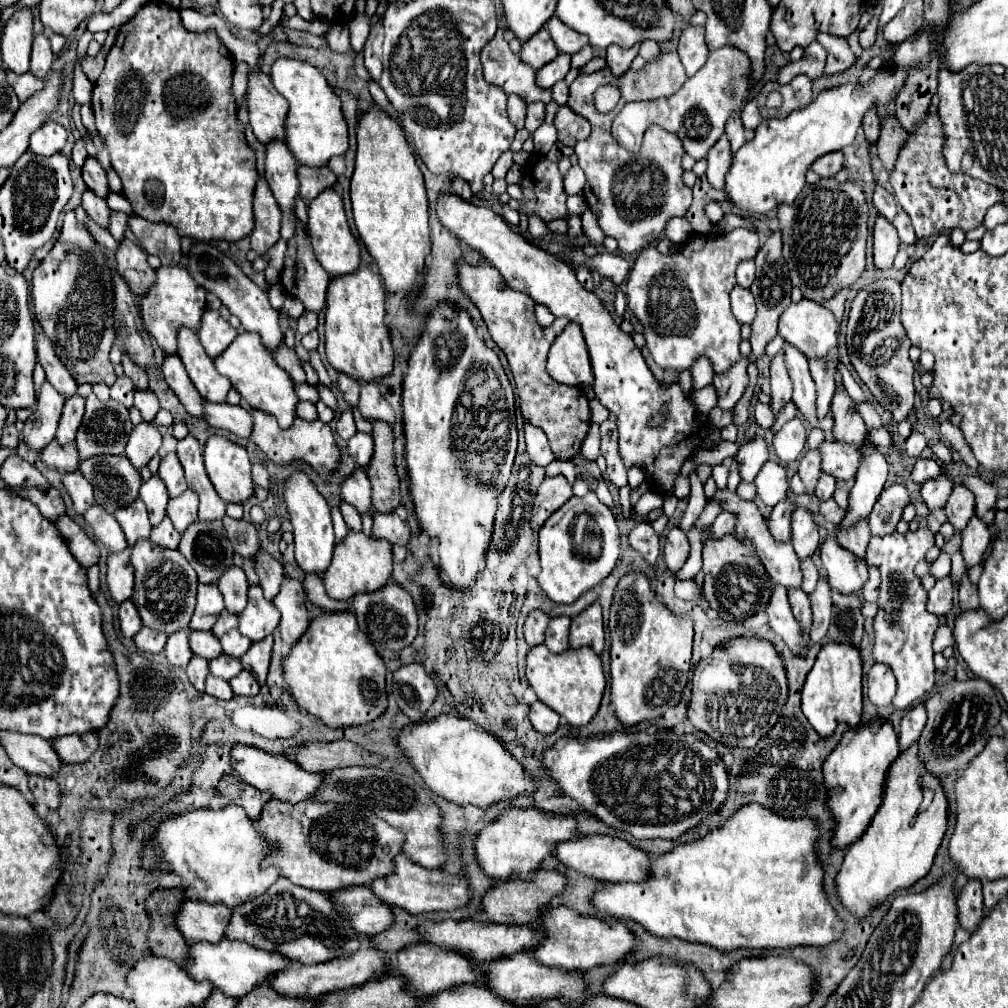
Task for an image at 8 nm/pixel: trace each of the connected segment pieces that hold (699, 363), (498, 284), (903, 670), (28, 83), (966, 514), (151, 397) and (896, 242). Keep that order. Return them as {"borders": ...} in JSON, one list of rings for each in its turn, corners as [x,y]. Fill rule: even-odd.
{"borders":[[[[700,358],[696,360],[696,364],[692,366],[692,376],[694,376],[694,388],[704,388],[704,386],[710,386],[712,384],[712,378],[714,378],[714,370],[712,370],[712,364],[706,360],[706,358]]],[[[462,262],[458,266],[458,284],[472,298],[484,316],[492,340],[504,350],[514,384],[520,394],[520,410],[526,422],[542,428],[550,440],[550,448],[558,460],[572,460],[578,456],[580,446],[590,428],[590,406],[588,398],[580,388],[570,388],[552,382],[546,372],[546,356],[552,340],[570,322],[568,318],[556,318],[550,326],[540,326],[534,316],[534,300],[518,290],[512,290],[502,274],[494,266],[470,266]]],[[[922,526],[918,530],[908,530],[906,534],[888,534],[888,536],[870,536],[868,546],[866,546],[866,556],[864,560],[870,566],[876,566],[882,574],[882,586],[880,586],[880,600],[878,600],[878,614],[874,618],[874,632],[876,632],[876,642],[874,642],[874,658],[878,662],[890,664],[896,680],[898,680],[898,690],[892,700],[892,704],[900,710],[908,708],[912,702],[924,698],[932,688],[934,688],[934,652],[932,652],[932,638],[938,628],[938,618],[934,614],[926,612],[926,590],[920,584],[920,578],[914,574],[914,566],[918,560],[926,556],[926,552],[934,546],[934,534],[930,528]]],[[[8,72],[8,84],[14,88],[20,102],[26,102],[32,94],[36,94],[44,88],[44,80],[32,76],[32,72],[26,72],[20,76],[14,72]]],[[[956,484],[950,498],[948,498],[948,504],[944,506],[946,514],[948,514],[948,522],[956,528],[956,530],[962,530],[968,520],[974,516],[974,494],[968,486],[964,484]]],[[[148,388],[148,390],[136,390],[136,396],[134,396],[134,406],[140,410],[142,418],[146,422],[152,422],[154,416],[158,414],[160,410],[160,404],[158,404],[158,398],[156,394]]],[[[878,216],[874,226],[874,264],[880,270],[888,270],[900,248],[900,238],[896,228],[884,218]]]]}

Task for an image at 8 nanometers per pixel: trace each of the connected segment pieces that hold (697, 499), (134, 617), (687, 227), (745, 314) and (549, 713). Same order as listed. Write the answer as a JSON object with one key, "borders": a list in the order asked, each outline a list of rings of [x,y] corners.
{"borders":[[[[692,471],[689,475],[690,482],[692,482],[692,490],[690,490],[690,498],[688,498],[688,508],[682,516],[682,522],[680,522],[680,528],[684,532],[690,530],[690,526],[694,524],[694,520],[700,516],[700,512],[704,510],[706,506],[706,496],[704,496],[704,486],[700,482],[700,478],[696,476],[696,471]]],[[[124,600],[120,604],[120,612],[118,612],[118,618],[120,618],[120,630],[126,638],[132,638],[140,628],[142,628],[142,620],[140,620],[140,614],[136,612],[136,606],[132,604],[132,600]]],[[[671,218],[666,225],[665,235],[676,244],[685,242],[693,233],[690,223],[685,218]]],[[[736,286],[730,294],[732,298],[732,314],[740,324],[750,324],[756,316],[756,304],[750,290]]],[[[534,702],[530,706],[530,722],[540,734],[552,734],[558,728],[560,716],[544,702]]]]}

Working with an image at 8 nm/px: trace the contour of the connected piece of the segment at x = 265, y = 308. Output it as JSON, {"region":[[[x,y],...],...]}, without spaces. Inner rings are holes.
{"region":[[[194,242],[190,254],[188,254],[188,270],[192,274],[192,278],[206,288],[208,292],[214,292],[222,304],[240,318],[242,326],[246,332],[254,332],[260,336],[264,348],[268,352],[276,352],[278,346],[284,342],[284,334],[280,330],[278,324],[278,312],[270,306],[268,302],[268,292],[264,292],[262,288],[258,288],[242,270],[236,262],[232,262],[226,254],[222,254],[216,246],[210,246],[206,242]]]}

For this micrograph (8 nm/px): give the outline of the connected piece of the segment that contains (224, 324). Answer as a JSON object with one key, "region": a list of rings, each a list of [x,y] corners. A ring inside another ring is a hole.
{"region":[[[206,310],[198,338],[210,358],[220,356],[236,338],[236,330],[216,310]]]}

